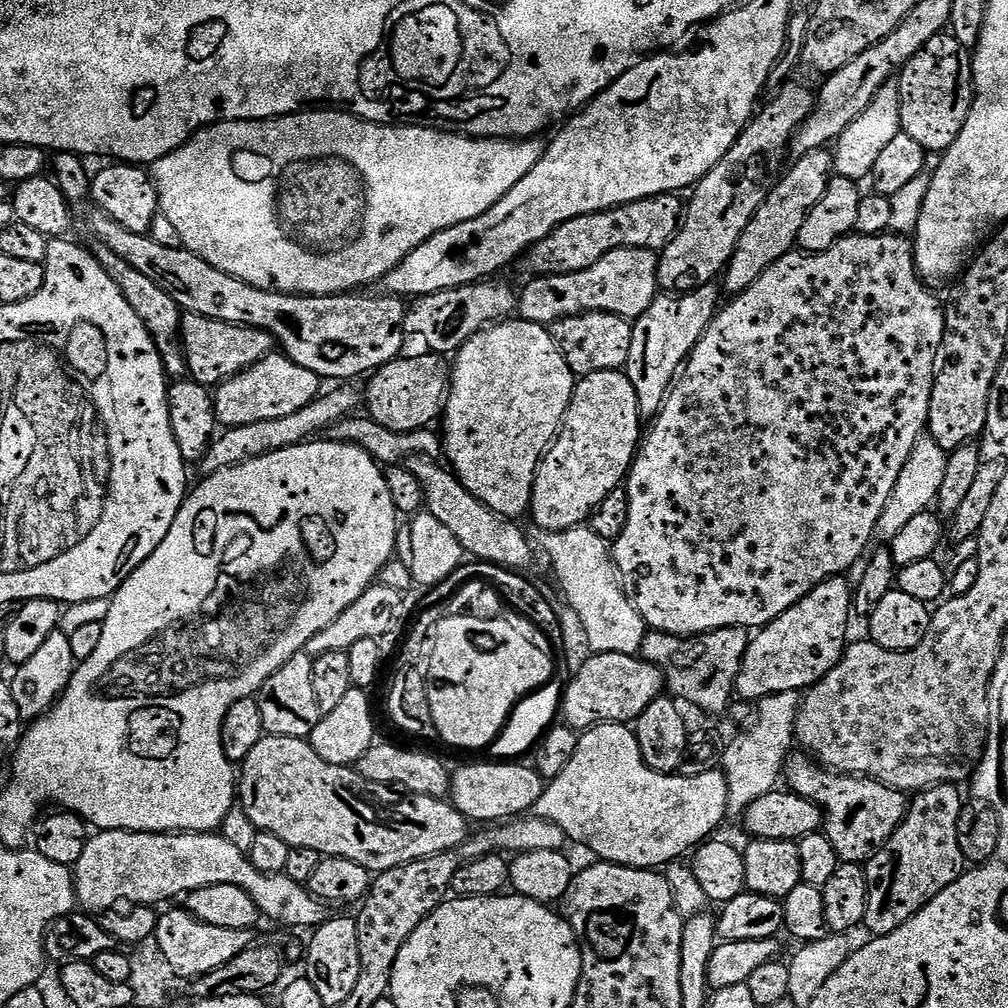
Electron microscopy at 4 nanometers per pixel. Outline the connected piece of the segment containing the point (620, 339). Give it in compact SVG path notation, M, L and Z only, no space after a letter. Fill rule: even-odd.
M583 312L570 318L562 318L550 326L558 350L566 358L570 370L577 378L595 372L614 372L628 367L630 338L633 321L625 316L609 312Z

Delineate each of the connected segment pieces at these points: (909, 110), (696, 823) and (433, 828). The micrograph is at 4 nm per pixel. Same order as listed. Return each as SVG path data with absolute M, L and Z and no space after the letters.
M941 34L934 38L930 38L930 42L926 42L924 49L914 58L910 58L908 63L904 65L902 71L899 73L898 79L900 82L900 103L903 105L900 114L902 131L906 134L910 134L910 138L914 138L914 142L918 142L918 146L922 146L925 153L932 154L932 152L936 152L935 154L943 154L947 152L948 147L958 138L958 134L962 130L962 126L970 114L970 106L974 99L974 89L972 87L972 58L969 49L963 48L951 34Z
M596 724L577 739L575 752L561 774L549 781L532 814L562 827L571 843L588 848L601 861L629 868L663 869L700 847L728 811L728 787L723 771L700 770L697 776L650 770L638 747L635 731L625 724Z
M267 734L260 739L258 746L254 746L254 750L250 750L242 762L242 771L238 776L238 804L239 807L244 807L244 816L253 824L256 832L274 834L274 838L282 838L282 842L286 842L289 848L307 846L310 850L318 850L321 857L350 858L350 862L366 866L373 874L402 866L406 862L442 854L446 850L454 850L470 835L468 817L447 799L413 795L397 804L383 804L367 790L369 791L365 781L361 780L359 771L318 758L307 739Z

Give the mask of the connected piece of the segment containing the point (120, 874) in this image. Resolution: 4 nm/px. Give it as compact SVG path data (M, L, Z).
M97 831L82 850L82 858L74 866L76 881L76 903L89 914L103 914L115 909L119 900L128 906L146 904L164 906L167 900L175 896L183 897L190 892L202 890L205 886L238 886L254 898L261 917L277 920L288 928L308 928L315 930L329 919L330 912L324 901L313 896L305 885L294 882L286 875L271 876L262 874L262 870L249 862L247 855L232 840L216 832L113 832Z

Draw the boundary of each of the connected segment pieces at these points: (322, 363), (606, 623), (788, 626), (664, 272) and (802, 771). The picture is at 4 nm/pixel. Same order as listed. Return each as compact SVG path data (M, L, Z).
M99 210L93 211L92 232L100 239L99 243L103 247L114 250L122 262L134 266L134 270L146 278L150 278L157 286L162 286L174 302L184 312L202 314L206 318L214 318L222 322L231 324L241 324L242 326L254 326L266 330L272 335L273 341L282 347L283 355L289 356L298 366L306 366L306 370L314 370L325 381L332 382L352 382L355 376L363 377L371 374L376 369L386 366L391 360L397 359L404 348L406 333L404 330L404 314L406 304L403 299L387 294L375 294L376 296L360 296L364 294L341 294L338 296L297 296L290 292L267 292L258 286L250 286L198 258L187 248L171 248L161 246L159 242L154 242L151 235L143 236L134 234L126 230L126 226L121 226L119 222L114 222L110 214Z
M591 526L567 528L561 532L544 532L542 538L544 538L544 550L552 559L556 580L564 591L563 603L572 607L574 613L582 620L593 653L637 655L646 635L646 625L620 583L616 565L612 563L609 541L598 538L598 534L594 534Z
M831 576L821 584L815 585L809 596L804 596L786 614L782 614L774 622L759 629L749 639L748 649L742 658L740 673L736 679L735 695L744 700L758 702L770 694L807 690L816 681L826 675L839 660L844 657L844 650L849 643L848 619L854 616L854 588L847 584L844 576Z
M785 83L777 91L781 92L765 108L763 105L753 115L734 142L734 146L722 158L722 162L718 162L718 166L714 166L714 170L706 173L699 184L691 189L692 201L687 201L686 211L683 213L679 228L658 256L656 279L661 289L675 290L677 293L693 292L695 288L713 283L727 269L728 262L736 253L736 244L742 238L746 226L766 202L766 198L776 187L782 175L782 169L785 167L784 155L786 157L789 155L792 137L796 135L800 125L808 121L809 114L816 107L817 93L813 89L811 92L804 84L792 83Z
M796 750L787 757L782 769L787 787L802 798L814 802L824 813L824 828L841 864L865 865L894 834L908 812L909 797L882 782L866 776L833 772L811 755Z

